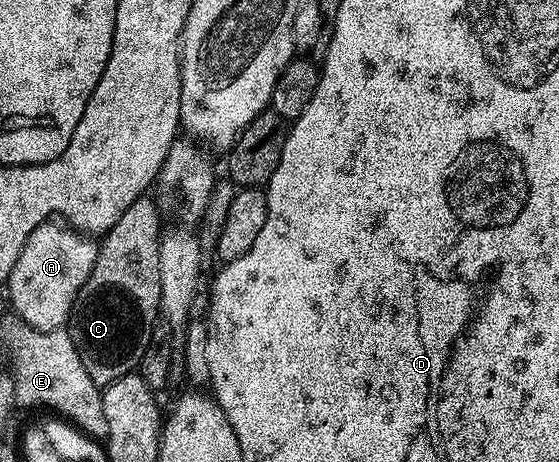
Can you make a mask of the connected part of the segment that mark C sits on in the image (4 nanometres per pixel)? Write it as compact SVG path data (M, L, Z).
M143 195L129 204L129 208L125 210L124 215L117 220L117 224L104 234L102 240L99 242L99 255L93 264L93 272L89 272L89 280L85 280L83 287L77 292L75 303L71 309L71 316L69 319L69 333L73 344L77 348L77 352L81 356L81 364L85 364L85 372L89 372L89 380L93 380L93 384L97 387L108 386L113 384L113 380L117 380L121 376L138 371L139 361L145 356L145 352L151 346L151 331L155 329L157 323L161 318L161 307L159 301L161 300L161 264L159 263L159 244L163 235L163 227L161 228L161 215L158 203L150 199L150 195Z

